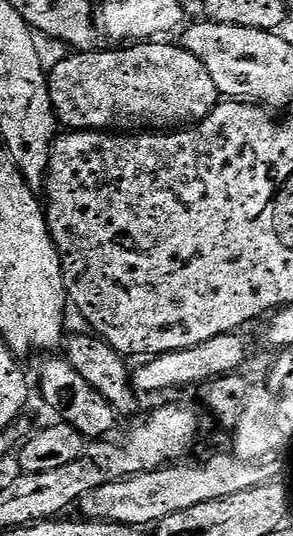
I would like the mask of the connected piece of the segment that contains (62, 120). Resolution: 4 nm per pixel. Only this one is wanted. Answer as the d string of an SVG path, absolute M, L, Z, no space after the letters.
M136 42L131 46L112 46L109 52L76 50L68 54L72 56L58 61L52 69L49 67L46 72L46 87L48 89L48 100L52 104L52 110L57 121L68 130L176 130L181 126L191 126L207 118L218 103L218 93L206 67L194 54L187 52L184 47L160 43L164 42Z

